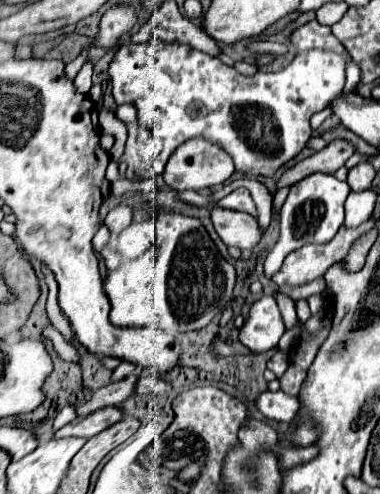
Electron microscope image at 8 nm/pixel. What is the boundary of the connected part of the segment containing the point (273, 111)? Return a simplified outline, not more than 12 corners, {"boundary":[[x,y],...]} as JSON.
{"boundary":[[182,42],[122,44],[116,104],[166,160],[204,136],[272,176],[340,96],[346,62],[300,52],[242,76]]}

